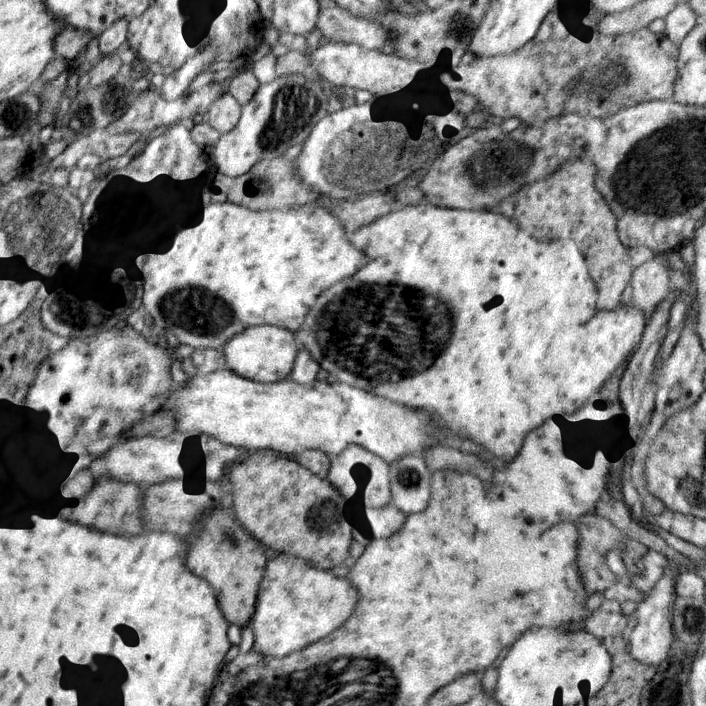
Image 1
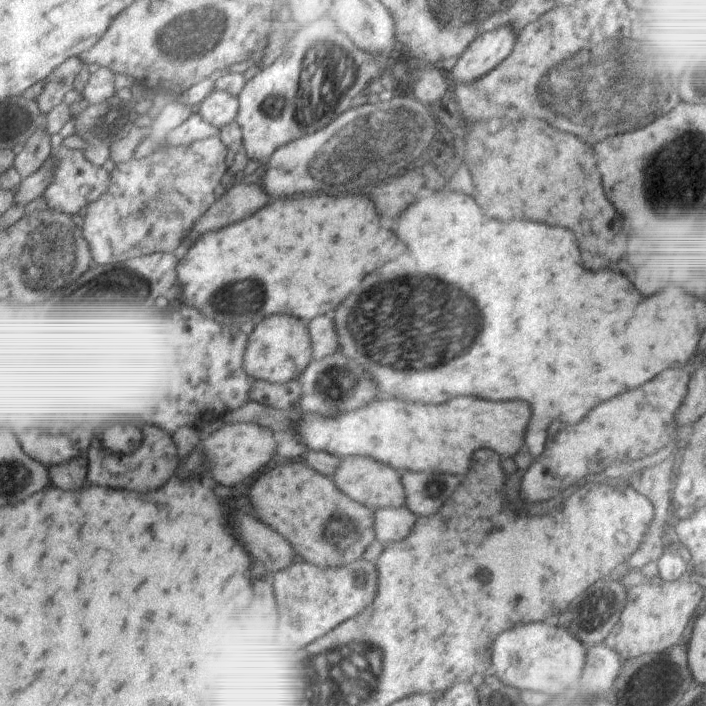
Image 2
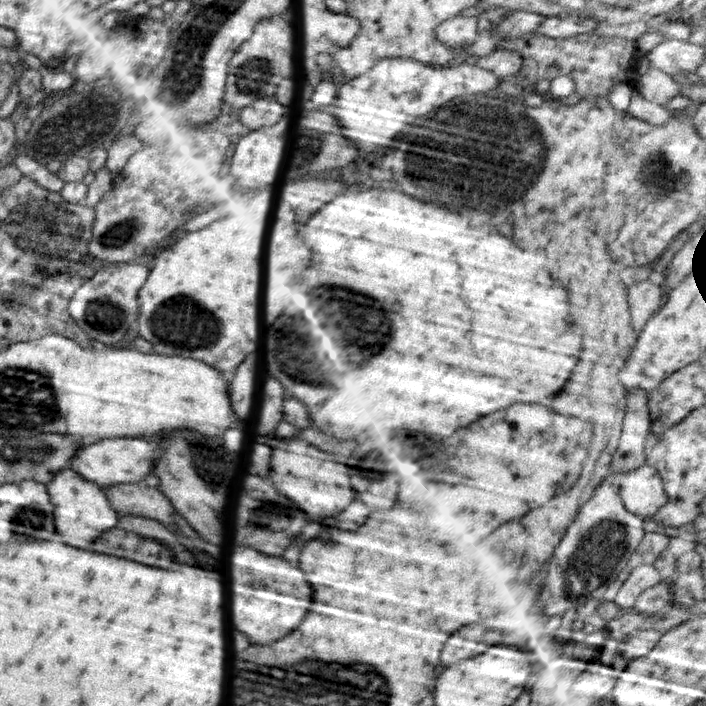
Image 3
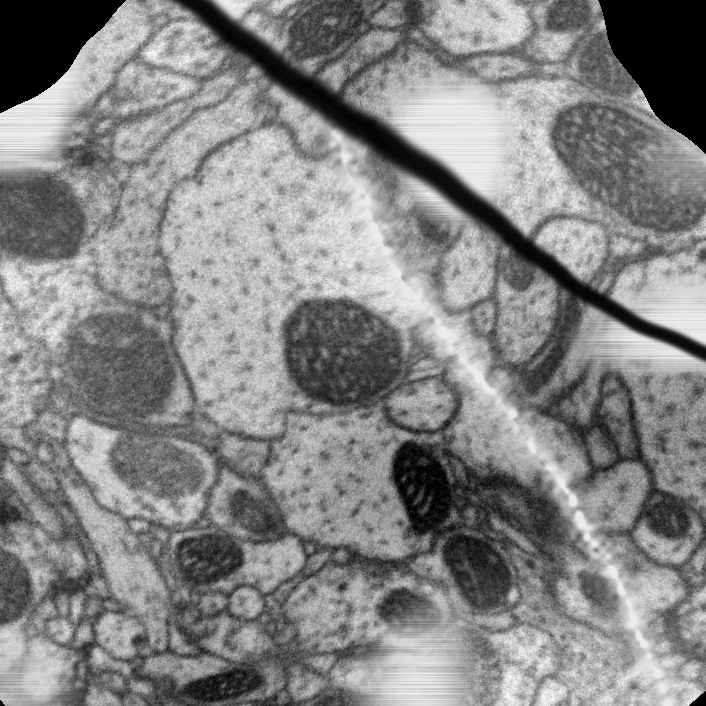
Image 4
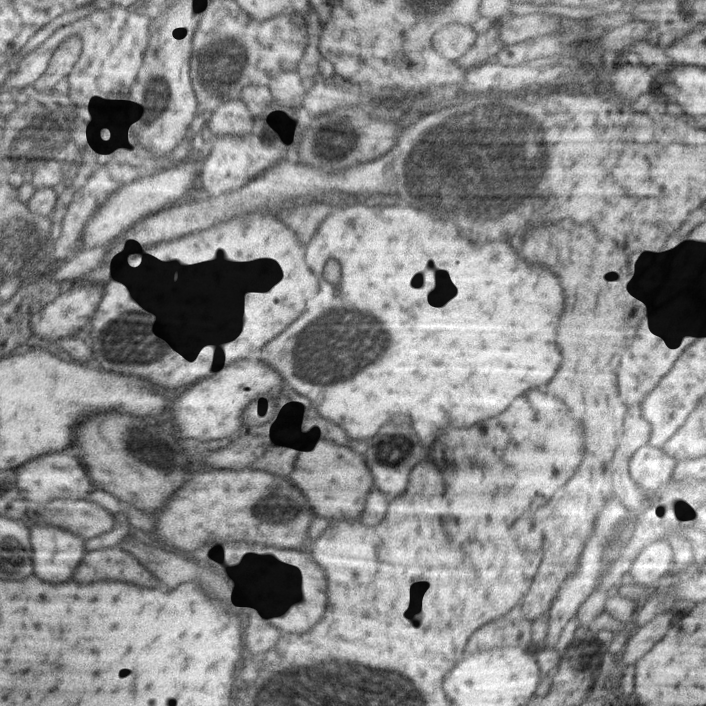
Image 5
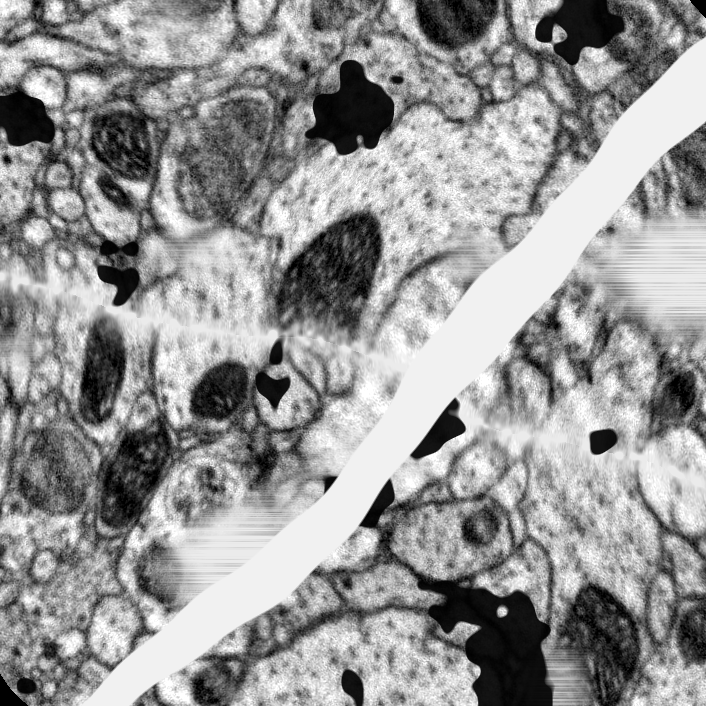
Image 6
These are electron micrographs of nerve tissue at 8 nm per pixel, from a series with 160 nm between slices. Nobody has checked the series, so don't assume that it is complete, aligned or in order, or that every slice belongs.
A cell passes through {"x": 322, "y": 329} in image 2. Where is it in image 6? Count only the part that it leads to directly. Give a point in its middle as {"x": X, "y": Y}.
{"x": 313, "y": 369}

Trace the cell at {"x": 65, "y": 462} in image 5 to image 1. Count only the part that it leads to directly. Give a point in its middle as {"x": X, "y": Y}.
{"x": 149, "y": 461}

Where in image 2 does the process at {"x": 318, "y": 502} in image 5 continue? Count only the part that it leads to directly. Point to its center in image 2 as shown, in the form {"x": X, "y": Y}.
{"x": 367, "y": 481}

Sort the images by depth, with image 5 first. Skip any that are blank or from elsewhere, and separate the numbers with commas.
5, 3, 4, 1, 6, 2

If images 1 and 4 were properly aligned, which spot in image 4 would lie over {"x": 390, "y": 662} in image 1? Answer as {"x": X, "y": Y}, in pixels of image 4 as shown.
{"x": 549, "y": 139}

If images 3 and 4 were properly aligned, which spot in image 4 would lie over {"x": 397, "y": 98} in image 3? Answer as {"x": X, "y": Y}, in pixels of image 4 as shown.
{"x": 125, "y": 469}

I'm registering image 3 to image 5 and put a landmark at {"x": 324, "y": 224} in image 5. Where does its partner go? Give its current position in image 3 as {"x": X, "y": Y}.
{"x": 311, "y": 206}

